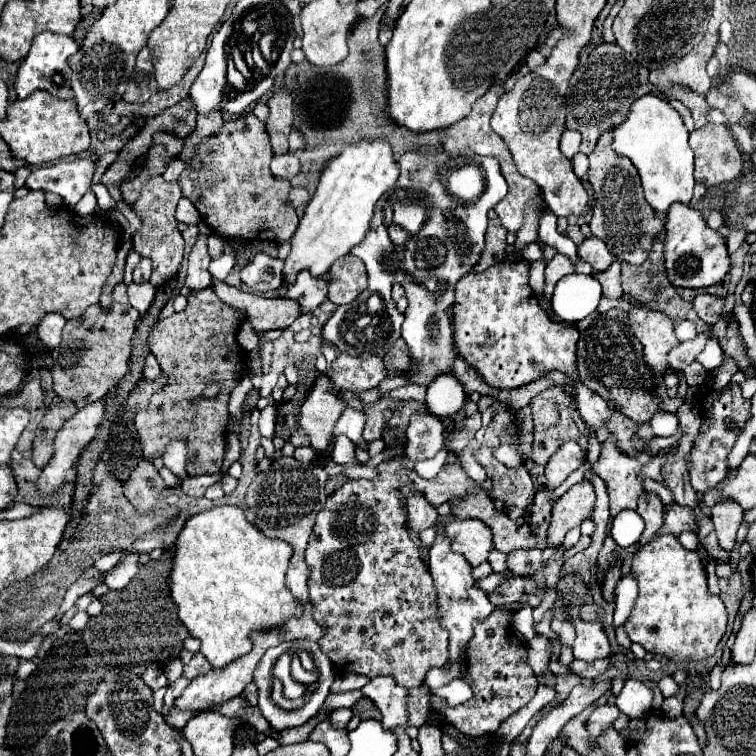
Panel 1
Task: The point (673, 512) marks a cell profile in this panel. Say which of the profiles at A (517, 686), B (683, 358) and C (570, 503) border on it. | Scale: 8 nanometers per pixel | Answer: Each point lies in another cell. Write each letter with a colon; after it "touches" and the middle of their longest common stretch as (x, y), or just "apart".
A: apart
B: apart
C: apart

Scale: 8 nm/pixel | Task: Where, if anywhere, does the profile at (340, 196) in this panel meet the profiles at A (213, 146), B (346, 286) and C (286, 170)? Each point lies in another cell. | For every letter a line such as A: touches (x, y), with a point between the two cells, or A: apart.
A: touches (295, 230)
B: touches (336, 260)
C: apart

